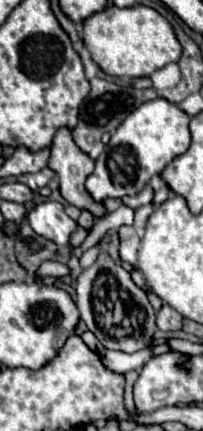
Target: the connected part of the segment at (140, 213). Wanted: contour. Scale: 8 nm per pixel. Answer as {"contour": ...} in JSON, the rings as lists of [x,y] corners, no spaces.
{"contour":[[[152,203],[136,209],[134,215],[134,227],[137,227],[139,229],[145,227],[148,217],[150,216],[152,211],[154,211]]]}

